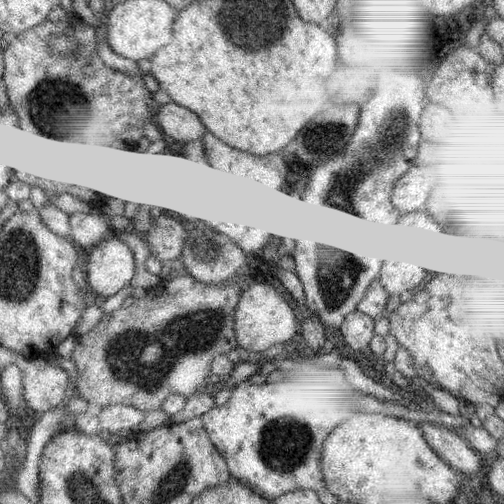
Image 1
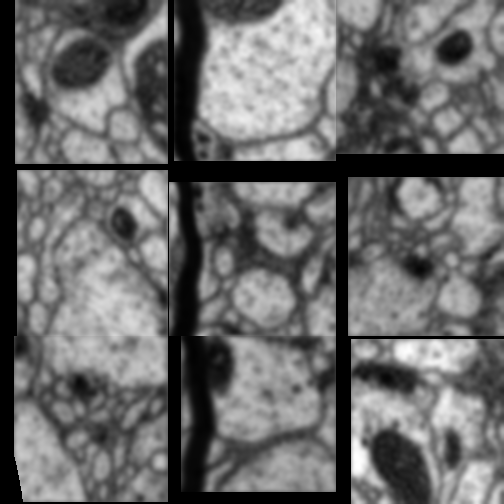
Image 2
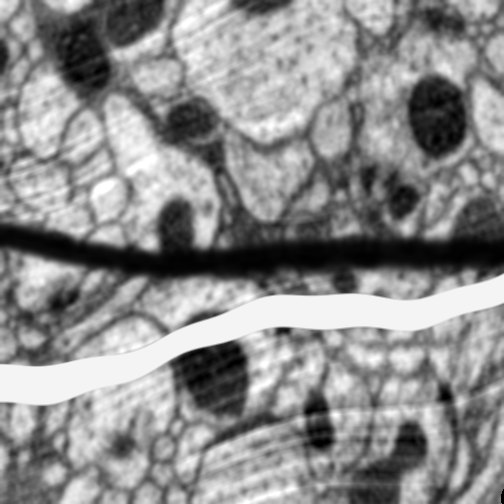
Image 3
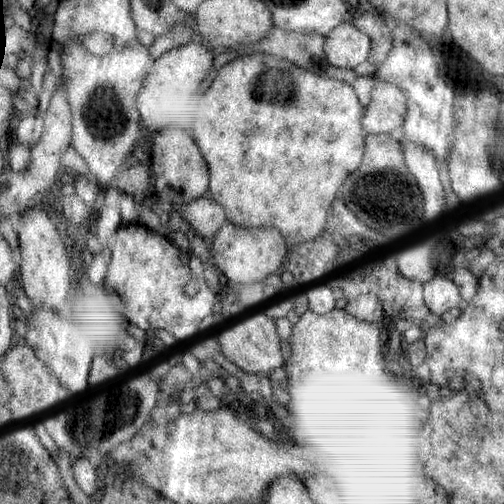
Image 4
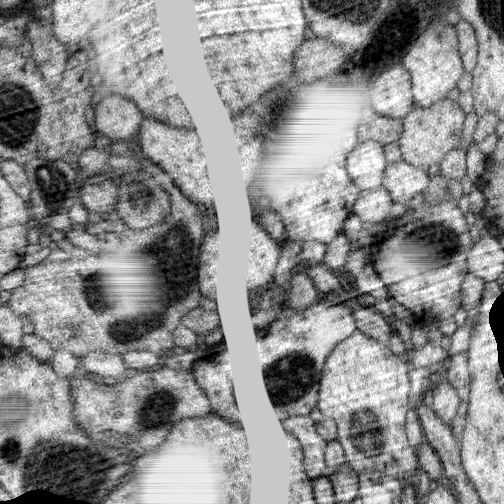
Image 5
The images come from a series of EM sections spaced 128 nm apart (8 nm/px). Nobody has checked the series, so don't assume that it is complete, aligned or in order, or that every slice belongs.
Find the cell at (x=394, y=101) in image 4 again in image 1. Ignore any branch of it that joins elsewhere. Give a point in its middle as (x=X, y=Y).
(x=350, y=86)

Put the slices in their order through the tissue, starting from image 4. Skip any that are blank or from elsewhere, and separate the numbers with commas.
4, 2, 1, 3, 5

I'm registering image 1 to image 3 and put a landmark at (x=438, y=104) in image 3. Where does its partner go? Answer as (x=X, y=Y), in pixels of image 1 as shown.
(x=64, y=108)

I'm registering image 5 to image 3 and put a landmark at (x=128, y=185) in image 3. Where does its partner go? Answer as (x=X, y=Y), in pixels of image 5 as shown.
(x=347, y=162)

